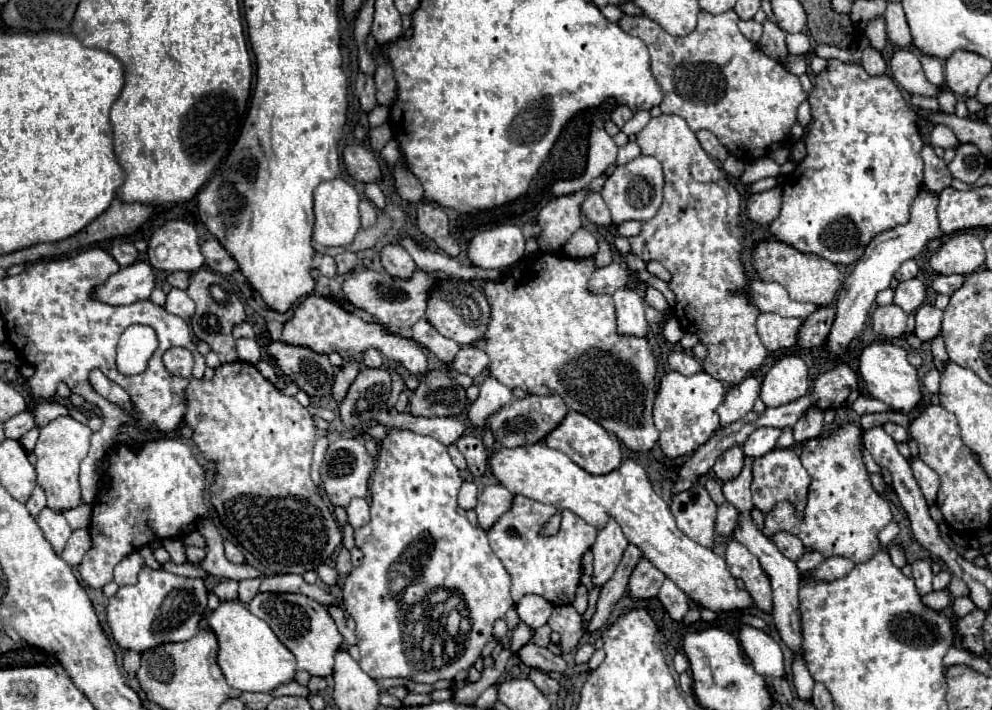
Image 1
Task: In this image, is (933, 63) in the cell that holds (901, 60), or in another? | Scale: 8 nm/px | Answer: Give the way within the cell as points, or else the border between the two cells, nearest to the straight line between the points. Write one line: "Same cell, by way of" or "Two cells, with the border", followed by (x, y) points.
Two cells, with the border (921, 56), (922, 67), (925, 76), (927, 77), (927, 80), (929, 80), (929, 82), (932, 82), (933, 84), (936, 84), (938, 87), (943, 88)

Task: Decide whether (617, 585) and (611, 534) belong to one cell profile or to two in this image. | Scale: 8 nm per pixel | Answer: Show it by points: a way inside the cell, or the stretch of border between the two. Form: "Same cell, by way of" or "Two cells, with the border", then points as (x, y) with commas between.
Two cells, with the border (600, 589), (611, 579), (611, 576), (613, 576), (613, 574), (615, 573), (617, 566), (619, 566), (619, 564), (621, 563), (625, 550), (630, 545)

